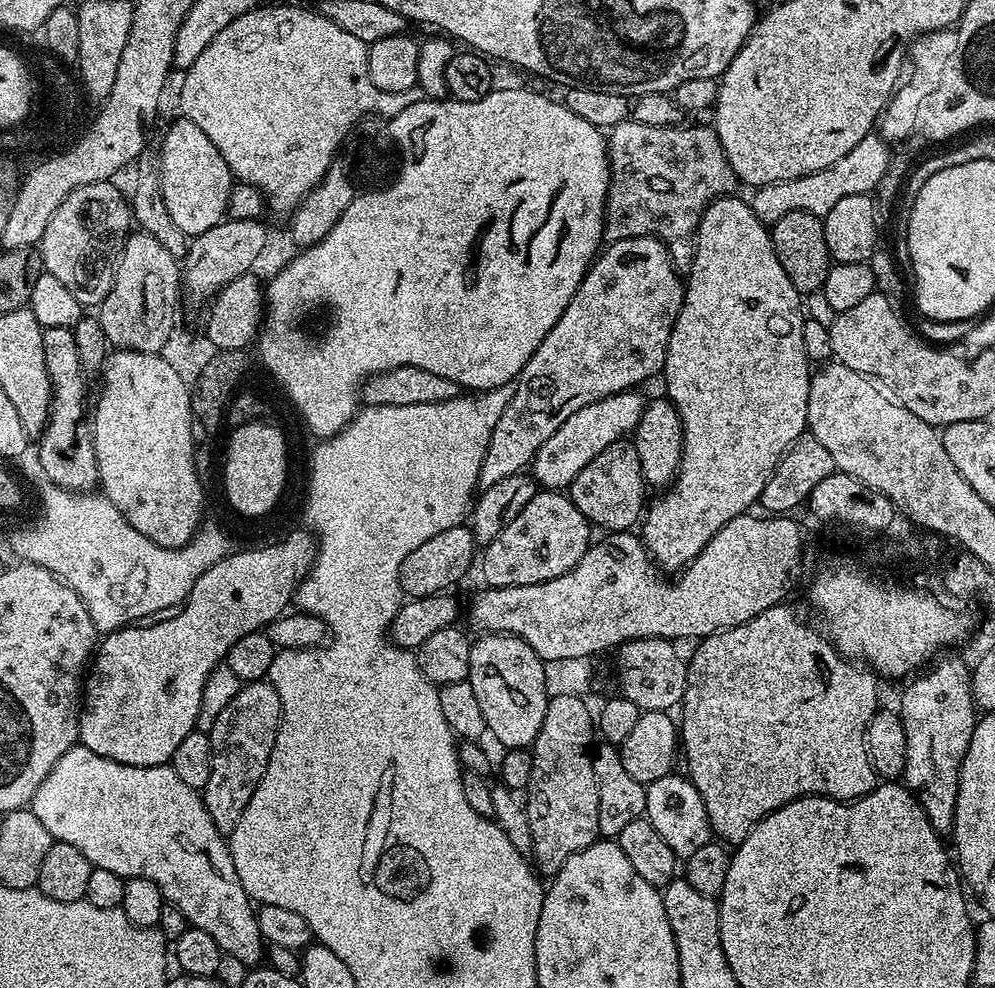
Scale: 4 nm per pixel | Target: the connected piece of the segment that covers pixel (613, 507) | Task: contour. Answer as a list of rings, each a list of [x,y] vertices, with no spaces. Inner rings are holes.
[[[623,438],[606,446],[597,457],[587,462],[567,487],[566,494],[593,525],[601,524],[608,532],[626,532],[637,527],[645,511],[644,491],[646,485],[642,462],[638,462],[638,450],[631,439]]]

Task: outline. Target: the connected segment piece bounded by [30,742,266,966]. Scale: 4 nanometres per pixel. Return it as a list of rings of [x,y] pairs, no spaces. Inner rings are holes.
[[[78,742],[73,748],[66,750],[66,754],[62,754],[62,758],[58,758],[54,770],[50,770],[50,774],[46,774],[46,778],[32,796],[30,807],[32,813],[38,818],[38,822],[42,822],[42,826],[46,826],[46,830],[50,830],[53,841],[69,844],[78,850],[82,850],[82,854],[86,854],[86,858],[91,862],[93,868],[114,870],[114,874],[125,878],[129,876],[150,878],[150,882],[154,882],[154,886],[158,886],[158,890],[162,890],[165,901],[178,906],[178,910],[182,910],[182,914],[188,919],[191,927],[206,930],[206,934],[210,934],[210,938],[214,938],[214,942],[218,942],[221,953],[228,955],[229,952],[238,963],[248,964],[244,966],[256,966],[263,961],[260,959],[264,956],[266,942],[258,930],[257,909],[254,907],[253,901],[248,899],[246,890],[242,890],[242,882],[238,882],[238,870],[234,870],[234,858],[228,848],[228,841],[214,826],[214,822],[210,822],[210,814],[204,805],[203,795],[197,789],[186,786],[186,782],[182,782],[182,778],[178,778],[178,774],[174,774],[171,766],[163,764],[158,766],[126,766],[114,762],[110,758],[102,758],[102,754],[94,754],[94,750],[90,750],[85,744]]]

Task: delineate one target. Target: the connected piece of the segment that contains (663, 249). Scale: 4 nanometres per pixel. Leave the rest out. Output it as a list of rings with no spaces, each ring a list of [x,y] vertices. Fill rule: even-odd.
[[[635,236],[611,241],[588,267],[562,318],[554,322],[554,330],[542,338],[542,346],[534,350],[530,362],[526,362],[516,377],[514,394],[506,410],[502,410],[502,418],[498,418],[494,434],[490,434],[490,446],[486,446],[486,458],[482,458],[478,474],[479,487],[489,488],[494,486],[494,482],[502,482],[502,478],[510,478],[510,474],[524,472],[531,465],[539,447],[576,410],[607,396],[635,389],[640,386],[636,384],[651,376],[659,377],[664,371],[672,327],[684,305],[685,287],[668,247],[658,237]]]

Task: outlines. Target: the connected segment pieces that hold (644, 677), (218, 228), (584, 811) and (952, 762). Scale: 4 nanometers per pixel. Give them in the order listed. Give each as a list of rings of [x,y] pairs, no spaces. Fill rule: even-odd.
[[[659,636],[621,644],[615,653],[616,672],[620,675],[619,695],[630,698],[641,712],[668,712],[675,704],[677,707],[684,699],[688,665],[676,648],[679,647],[673,641],[661,640]]]
[[[225,218],[219,224],[210,226],[202,234],[191,237],[186,253],[186,267],[182,272],[182,284],[186,296],[194,303],[211,301],[220,289],[225,288],[234,278],[249,275],[256,259],[264,252],[268,244],[268,232],[260,225],[259,219],[234,220]],[[188,260],[188,264],[187,264]]]
[[[567,690],[561,696],[553,695],[546,706],[546,718],[542,718],[542,730],[531,746],[532,769],[526,789],[526,807],[530,818],[532,835],[532,855],[539,875],[551,878],[556,875],[562,862],[578,850],[586,850],[600,836],[598,826],[598,782],[592,769],[592,749],[594,747],[594,712],[588,709],[588,700],[583,696],[572,696]]]
[[[944,654],[931,666],[925,667],[919,674],[907,681],[908,689],[900,696],[898,711],[900,721],[906,730],[906,766],[902,777],[903,783],[916,795],[916,800],[926,810],[930,826],[941,834],[951,833],[958,794],[960,767],[966,758],[970,738],[976,729],[978,709],[972,697],[972,669],[969,661],[964,661],[956,654]]]

